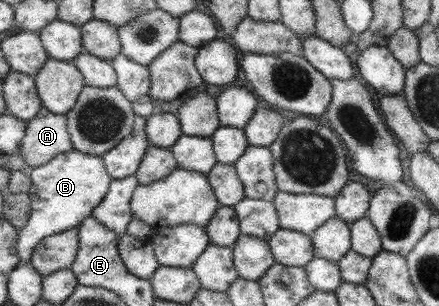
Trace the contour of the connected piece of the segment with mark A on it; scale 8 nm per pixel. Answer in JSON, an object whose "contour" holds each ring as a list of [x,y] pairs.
{"contour":[[[43,107],[38,116],[27,121],[27,133],[18,152],[34,168],[43,166],[73,149],[67,115],[54,114]]]}

